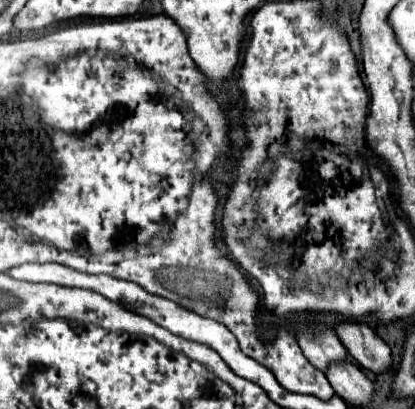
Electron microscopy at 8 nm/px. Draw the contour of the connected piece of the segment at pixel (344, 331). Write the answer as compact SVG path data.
M343 321L337 325L337 335L347 353L359 361L361 367L373 373L387 373L393 367L393 355L371 327L357 321Z

